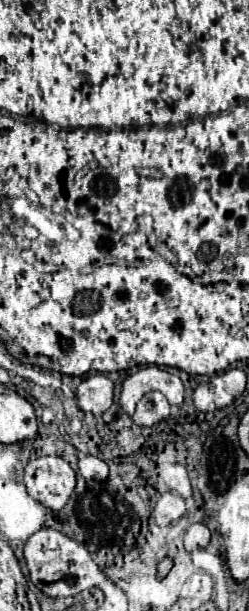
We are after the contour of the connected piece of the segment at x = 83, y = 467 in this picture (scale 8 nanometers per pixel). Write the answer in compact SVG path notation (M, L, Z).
M80 456L78 458L78 470L86 480L106 480L108 476L108 466L104 460L100 460L98 456Z

